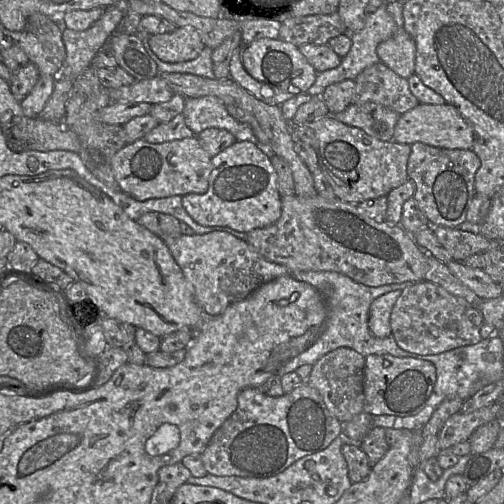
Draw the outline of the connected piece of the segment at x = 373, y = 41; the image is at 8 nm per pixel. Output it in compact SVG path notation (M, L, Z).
M386 4L375 12L366 14L364 27L356 33L350 33L352 46L342 58L341 64L336 68L318 72L316 81L307 92L311 96L322 96L329 85L355 80L363 70L380 62L378 45L392 37L398 29L386 10Z

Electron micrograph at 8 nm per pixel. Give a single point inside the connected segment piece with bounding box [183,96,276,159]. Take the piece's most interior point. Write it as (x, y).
(200, 113)

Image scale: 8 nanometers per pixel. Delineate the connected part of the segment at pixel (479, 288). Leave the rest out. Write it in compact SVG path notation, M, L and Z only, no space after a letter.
M456 260L450 261L447 266L450 272L475 292L481 300L503 295L501 284L496 283L483 269L470 268Z

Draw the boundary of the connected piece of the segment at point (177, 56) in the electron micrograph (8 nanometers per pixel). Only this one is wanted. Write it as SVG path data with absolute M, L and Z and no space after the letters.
M192 26L176 27L171 32L150 35L148 43L157 57L168 63L193 60L205 47L199 32Z

